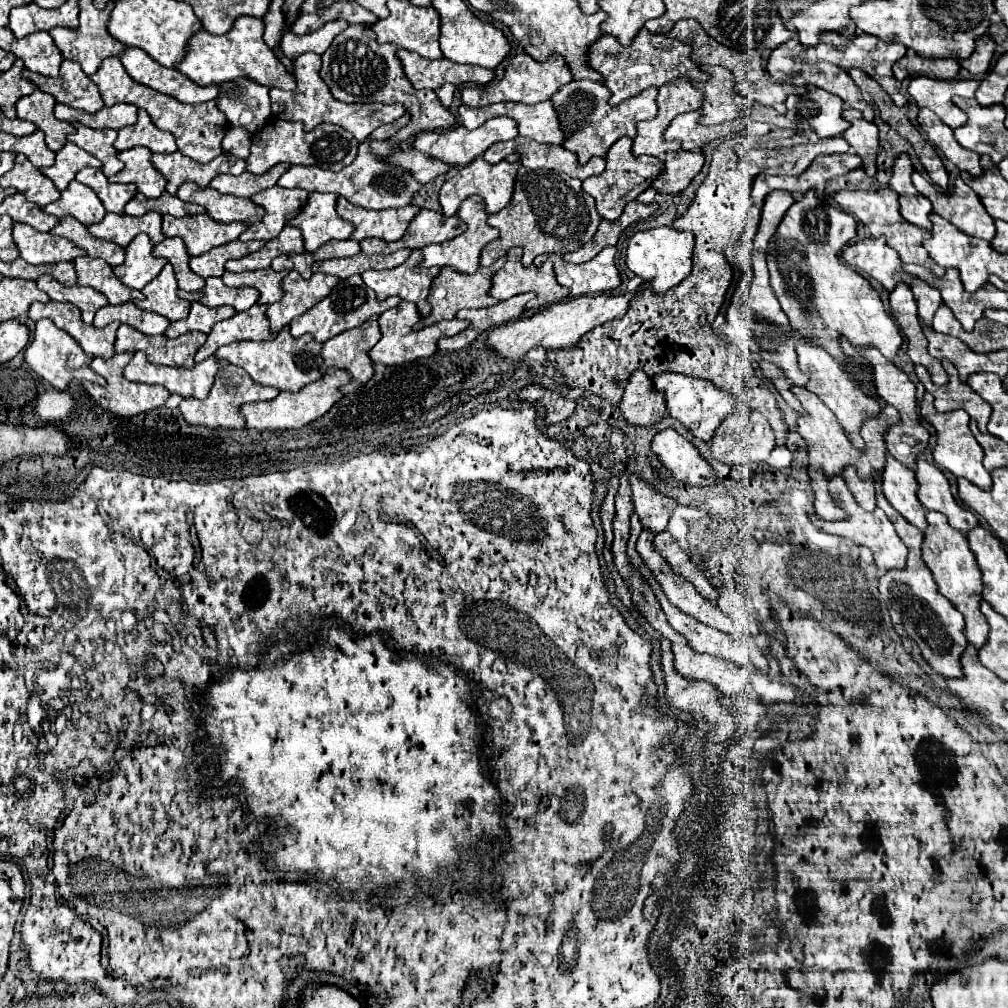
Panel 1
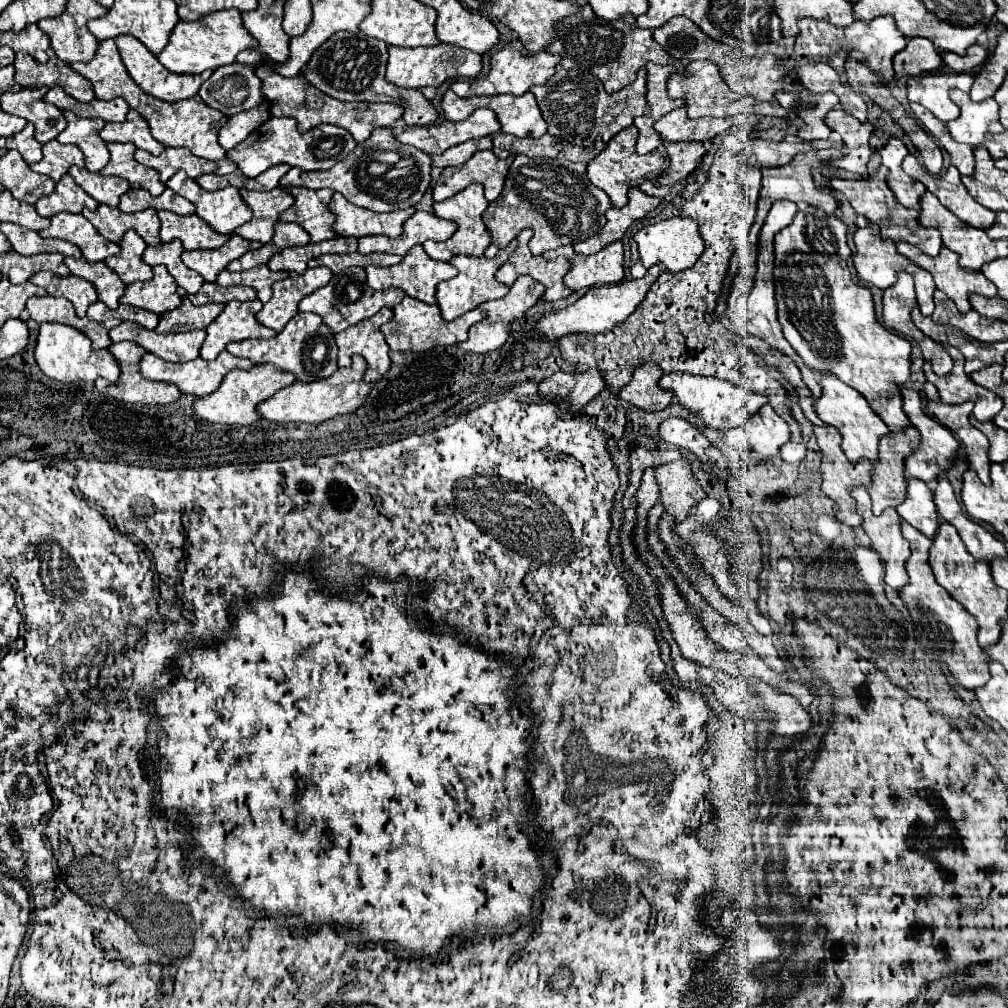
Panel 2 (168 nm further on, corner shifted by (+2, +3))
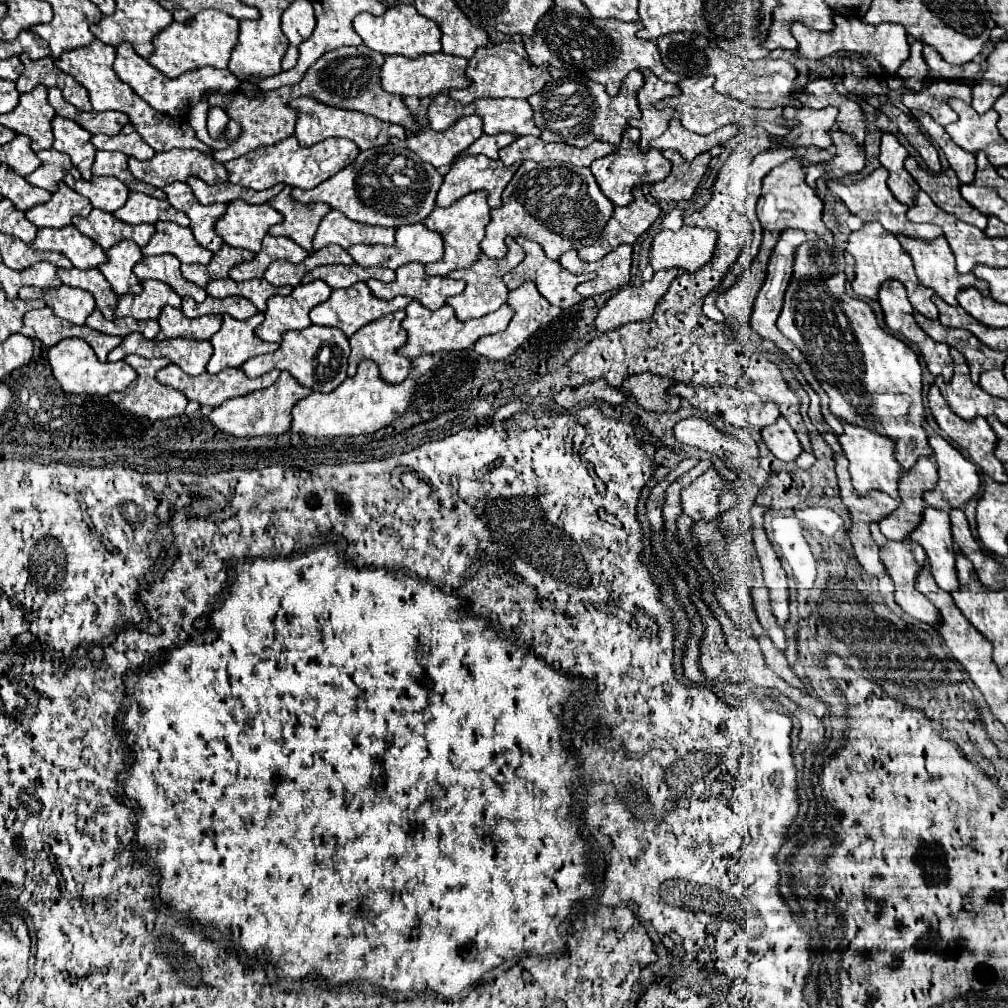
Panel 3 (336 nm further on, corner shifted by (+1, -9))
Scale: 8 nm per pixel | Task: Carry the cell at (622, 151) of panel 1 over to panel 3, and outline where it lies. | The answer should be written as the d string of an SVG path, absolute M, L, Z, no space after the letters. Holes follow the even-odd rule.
M627 128L621 136L621 142L617 150L609 156L603 156L591 164L591 172L597 178L597 184L601 186L603 194L611 198L615 206L627 206L633 202L633 188L643 186L643 184L653 184L669 176L671 172L671 162L661 154L661 150L649 148L649 152L639 150L639 130L637 128Z

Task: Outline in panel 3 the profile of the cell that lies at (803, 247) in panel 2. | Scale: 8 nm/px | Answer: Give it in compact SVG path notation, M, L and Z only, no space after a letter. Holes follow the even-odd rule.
M825 240L801 244L777 324L811 364L815 378L831 398L831 412L841 422L863 426L893 440L901 470L909 470L919 456L933 456L925 430L919 356L903 340L885 332L863 300L845 292L843 268L843 252Z

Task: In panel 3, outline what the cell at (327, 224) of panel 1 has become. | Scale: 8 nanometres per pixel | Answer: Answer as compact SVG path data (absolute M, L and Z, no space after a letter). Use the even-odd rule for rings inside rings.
M287 186L273 198L273 208L283 214L283 222L271 226L269 234L271 236L287 236L311 254L313 252L311 240L315 236L315 230L317 230L319 222L323 220L323 216L331 210L331 206L299 204L291 198L291 186Z

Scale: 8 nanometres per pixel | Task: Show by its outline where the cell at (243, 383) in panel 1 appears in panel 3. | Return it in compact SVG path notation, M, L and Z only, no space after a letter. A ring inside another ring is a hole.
M281 372L277 382L269 388L251 392L247 396L237 396L227 402L223 402L219 408L215 408L209 416L209 420L223 432L233 436L279 436L289 432L291 426L291 410L293 406L309 396L313 390L301 386L289 372Z

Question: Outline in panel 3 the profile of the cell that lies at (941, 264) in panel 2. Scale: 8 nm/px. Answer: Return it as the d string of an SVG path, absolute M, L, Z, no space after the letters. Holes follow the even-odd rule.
M899 234L897 240L901 242L901 246L907 250L907 254L913 258L913 264L915 264L915 272L917 272L917 278L923 286L931 286L947 304L951 306L957 306L957 292L967 288L967 286L975 286L977 290L981 290L983 294L989 294L987 292L987 282L983 282L981 278L975 278L975 274L959 274L957 268L955 268L955 258L953 258L953 252L947 244L947 240L943 236L931 240L931 242L923 242L919 238L909 238L909 236L903 236Z

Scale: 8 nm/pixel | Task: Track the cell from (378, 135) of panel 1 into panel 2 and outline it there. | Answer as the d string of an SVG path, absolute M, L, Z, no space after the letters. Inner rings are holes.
M376 128L372 136L358 144L358 148L348 154L342 162L338 162L330 170L316 170L306 172L298 168L290 168L286 176L280 182L282 188L330 188L334 192L340 192L348 202L374 210L374 212L392 212L396 208L408 208L420 202L426 188L430 186L430 156L414 146L404 146L396 140L392 128ZM374 152L396 152L396 166L390 166L382 160L376 160Z

